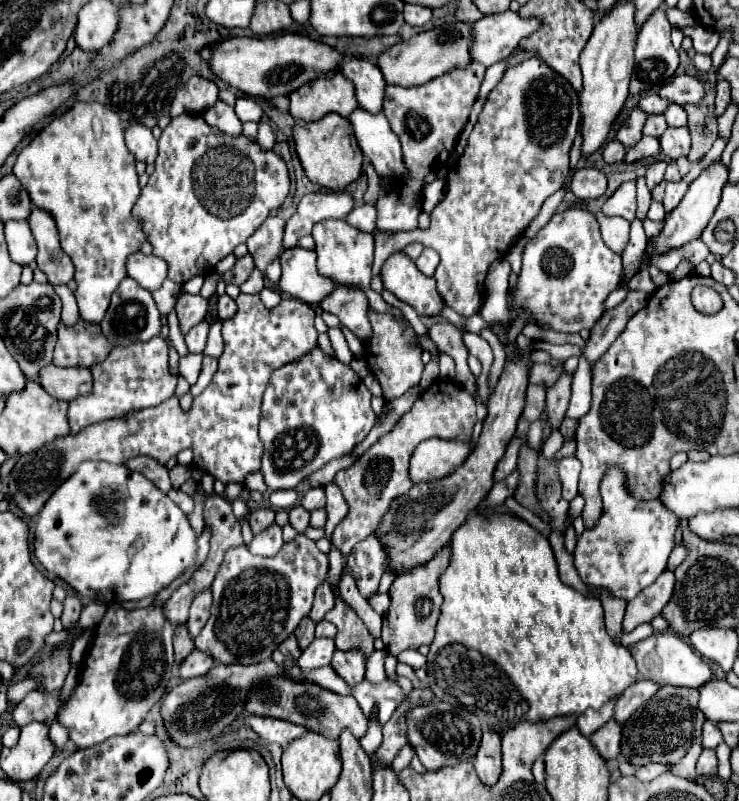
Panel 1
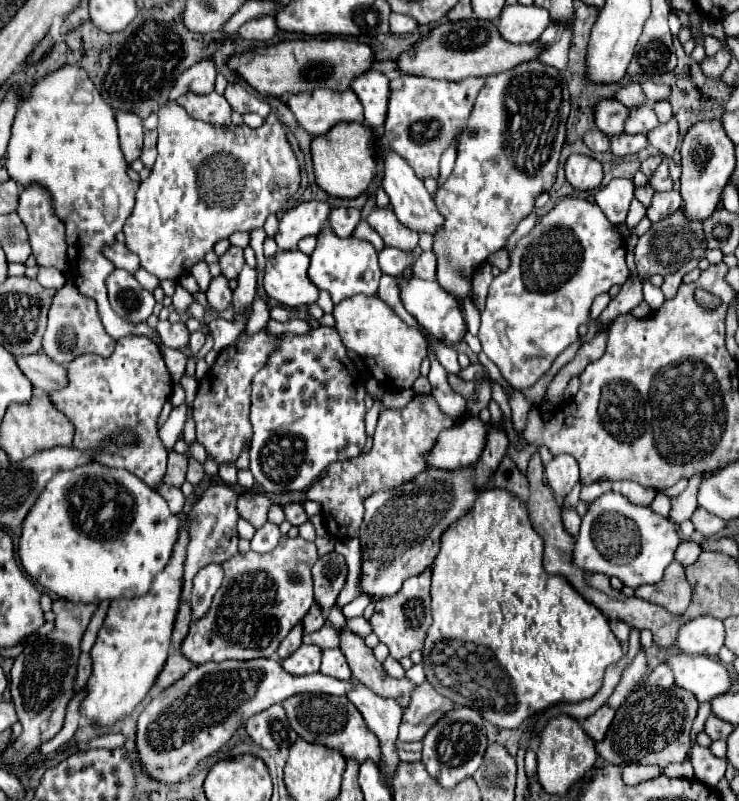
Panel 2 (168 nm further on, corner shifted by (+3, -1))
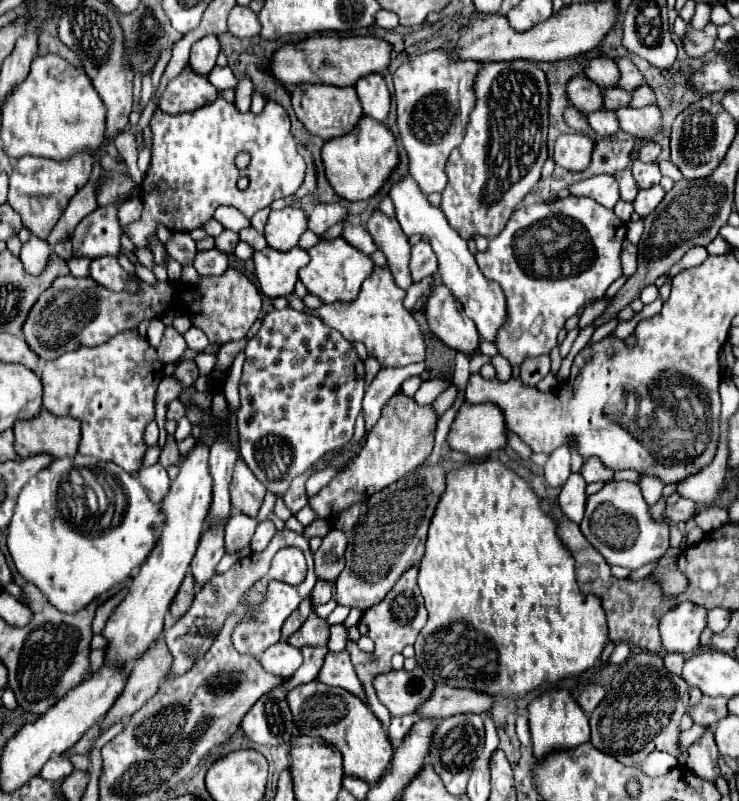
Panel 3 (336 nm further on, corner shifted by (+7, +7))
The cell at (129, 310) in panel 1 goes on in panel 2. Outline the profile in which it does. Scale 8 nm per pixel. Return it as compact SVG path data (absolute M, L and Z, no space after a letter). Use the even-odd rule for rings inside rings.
M113 271L107 279L111 309L129 323L143 323L153 313L153 293L145 291L127 271Z

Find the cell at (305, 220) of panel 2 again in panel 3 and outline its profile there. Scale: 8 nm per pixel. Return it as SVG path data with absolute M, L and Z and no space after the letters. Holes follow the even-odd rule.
M295 207L271 211L265 225L267 245L277 251L289 251L297 245L301 233L307 231L307 213Z

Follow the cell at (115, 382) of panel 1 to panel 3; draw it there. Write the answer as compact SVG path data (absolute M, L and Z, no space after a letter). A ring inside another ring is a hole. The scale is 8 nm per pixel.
M125 331L99 347L79 347L45 363L43 407L53 415L81 421L79 453L117 463L129 473L141 469L147 451L143 431L155 419L155 391L161 379L161 363L155 349L137 331Z

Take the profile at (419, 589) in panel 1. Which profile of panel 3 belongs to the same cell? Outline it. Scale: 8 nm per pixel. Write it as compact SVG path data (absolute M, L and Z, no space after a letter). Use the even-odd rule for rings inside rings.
M411 567L401 575L401 579L395 583L395 587L389 591L389 595L379 605L375 605L375 607L371 607L369 611L363 613L363 617L357 625L361 635L367 635L369 639L373 639L375 651L373 651L373 659L369 663L357 665L355 671L357 671L357 677L361 679L363 689L365 689L365 697L367 697L369 707L377 715L377 719L381 721L383 727L390 725L391 715L387 707L381 705L381 701L377 699L377 695L373 691L373 679L381 673L391 671L391 657L395 653L401 653L405 645L415 643L415 639L417 639L421 627L425 625L425 621L427 621L427 611L425 611L425 605L423 605L421 591L417 587L417 567Z

